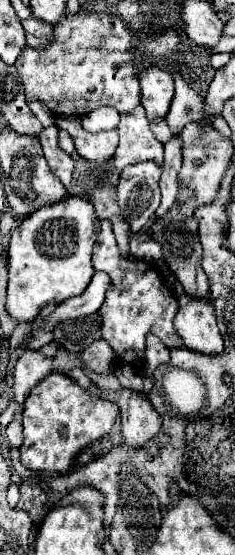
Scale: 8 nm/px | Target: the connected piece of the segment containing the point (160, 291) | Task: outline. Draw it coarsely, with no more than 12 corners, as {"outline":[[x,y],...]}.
{"outline":[[110,221],[92,265],[112,281],[98,309],[118,363],[144,361],[148,333],[182,347],[176,295],[154,263],[120,255]]}

